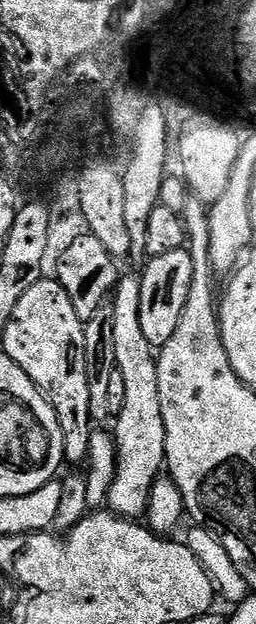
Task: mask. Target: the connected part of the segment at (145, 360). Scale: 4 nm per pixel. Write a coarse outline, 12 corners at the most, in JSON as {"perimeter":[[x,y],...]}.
{"perimeter":[[140,275],[113,291],[116,474],[106,505],[148,513],[164,473],[157,350],[141,332]]}

